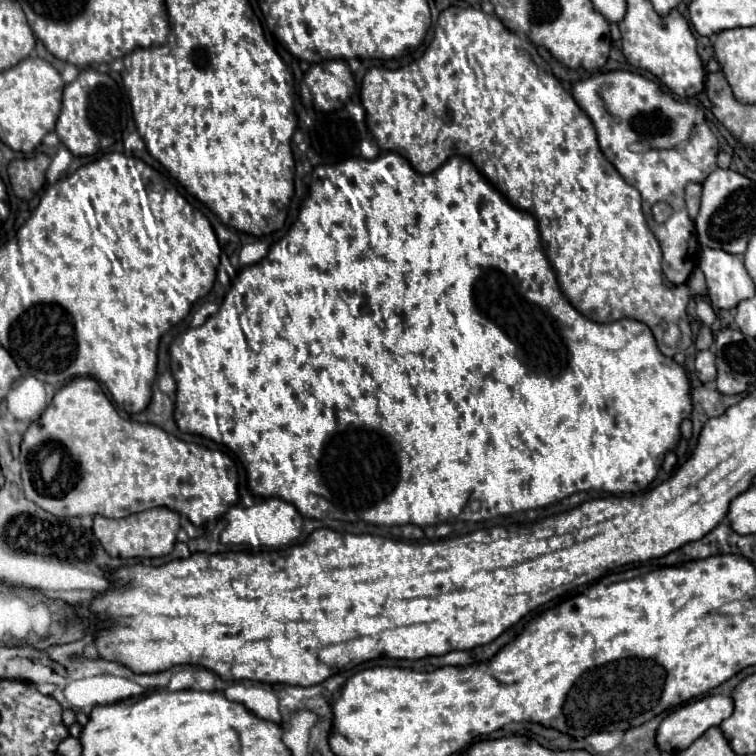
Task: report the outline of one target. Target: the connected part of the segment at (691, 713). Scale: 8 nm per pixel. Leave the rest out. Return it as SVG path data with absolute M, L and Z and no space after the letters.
M709 695L687 703L663 719L657 729L661 751L681 751L713 725L721 725L733 713L731 695Z

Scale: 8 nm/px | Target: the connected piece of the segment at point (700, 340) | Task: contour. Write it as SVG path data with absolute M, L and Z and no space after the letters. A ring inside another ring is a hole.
M701 327L699 329L699 333L697 335L697 349L709 349L711 347L711 343L713 343L713 335L711 335L711 329L709 327Z

